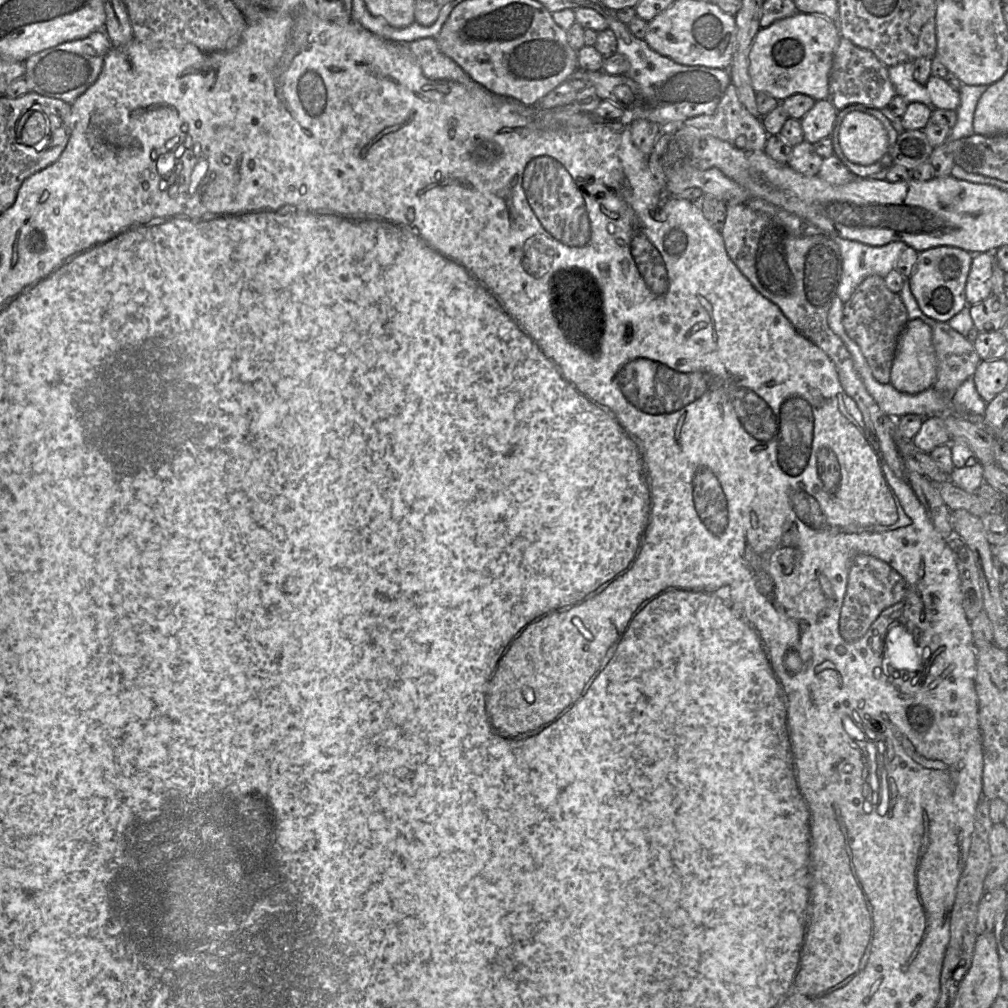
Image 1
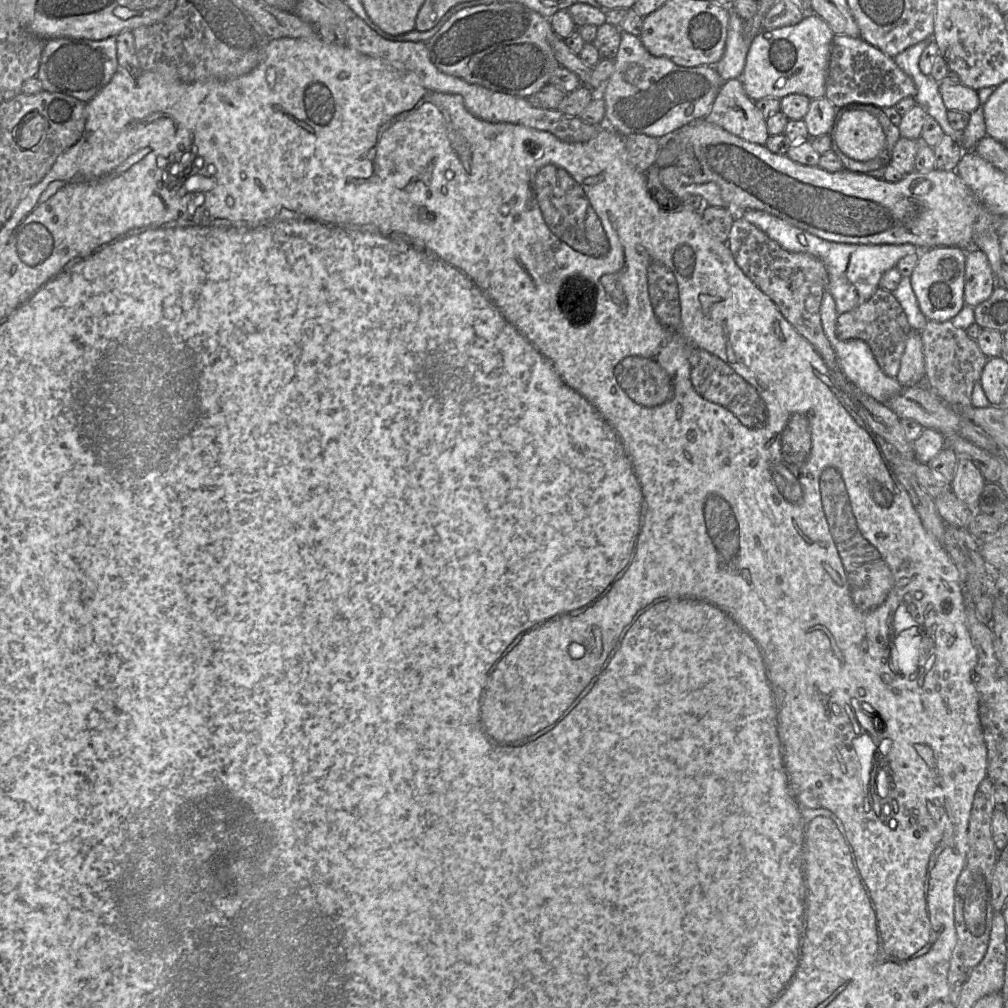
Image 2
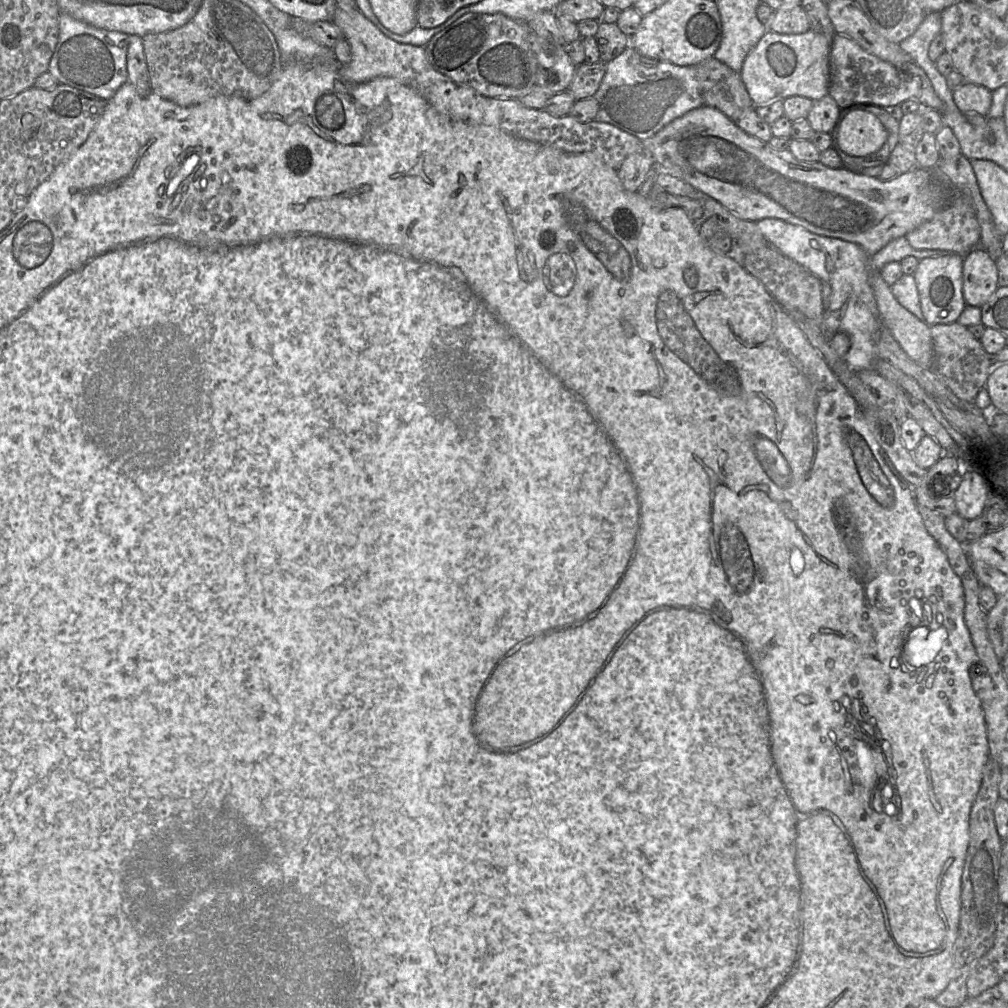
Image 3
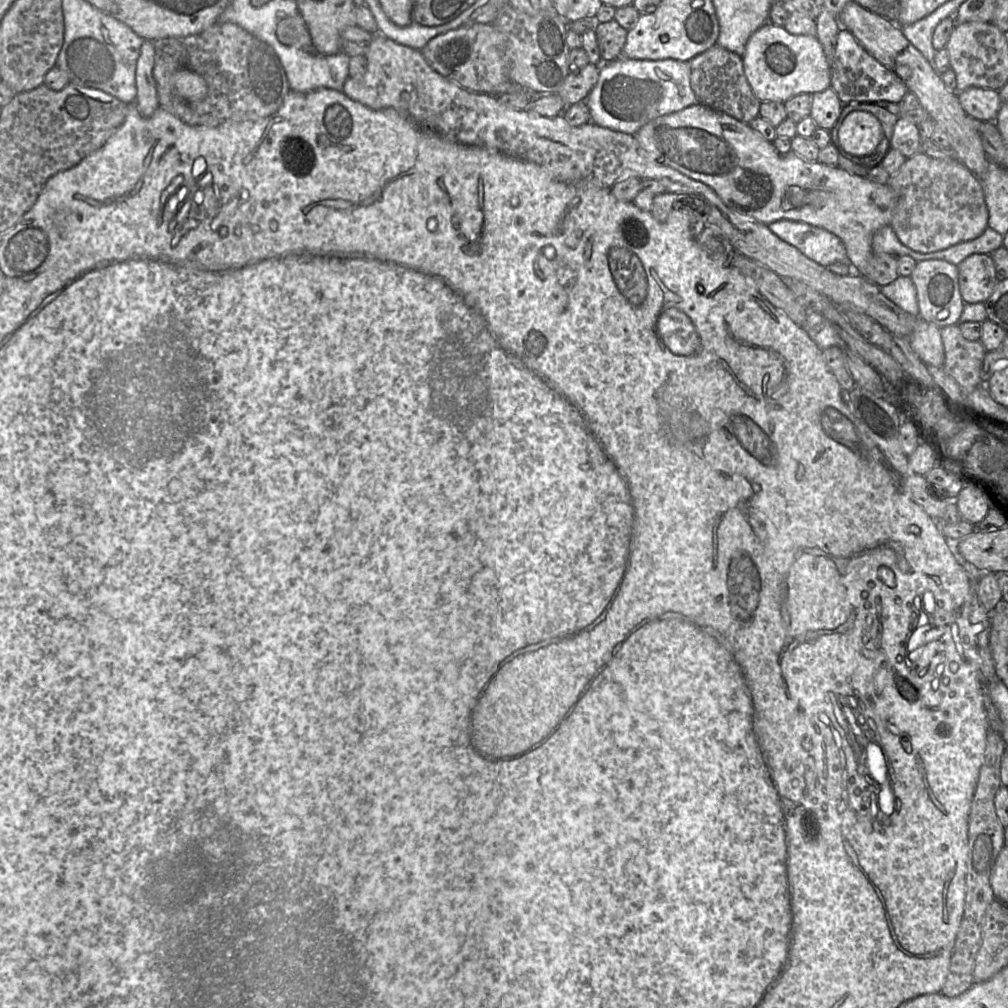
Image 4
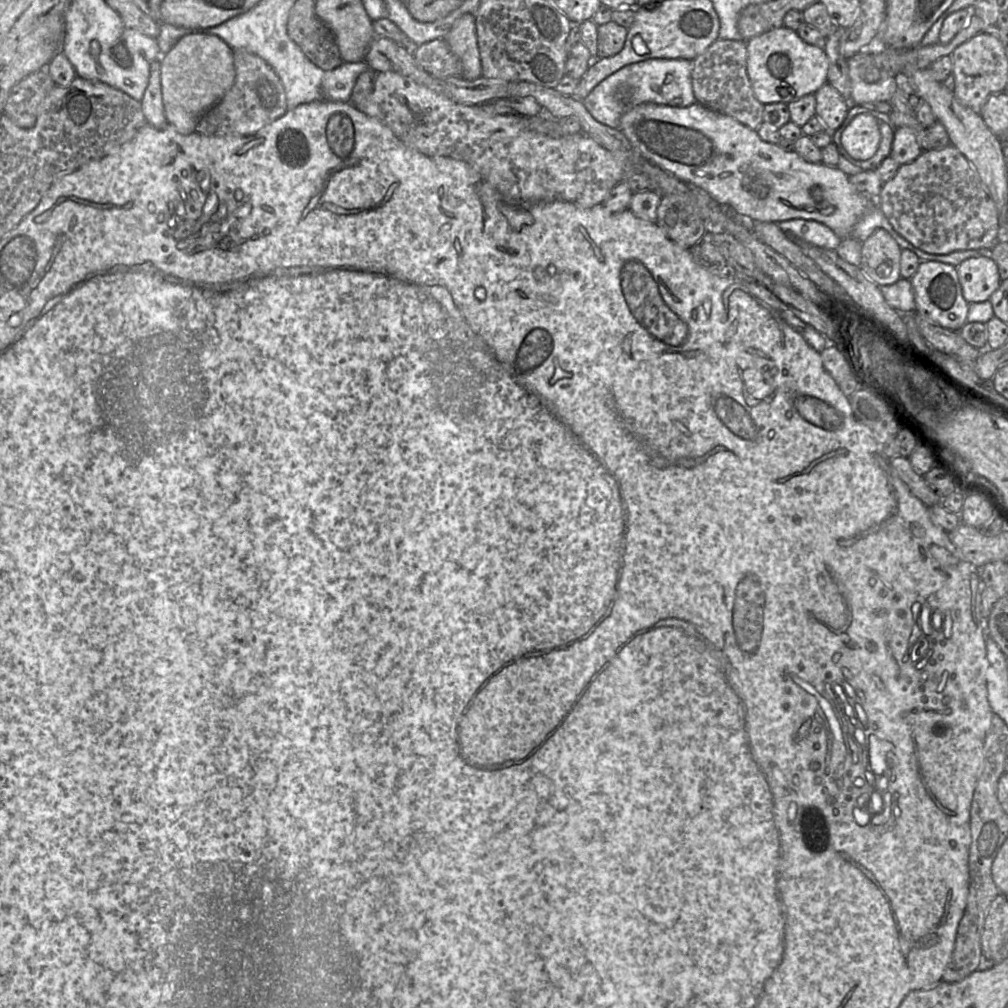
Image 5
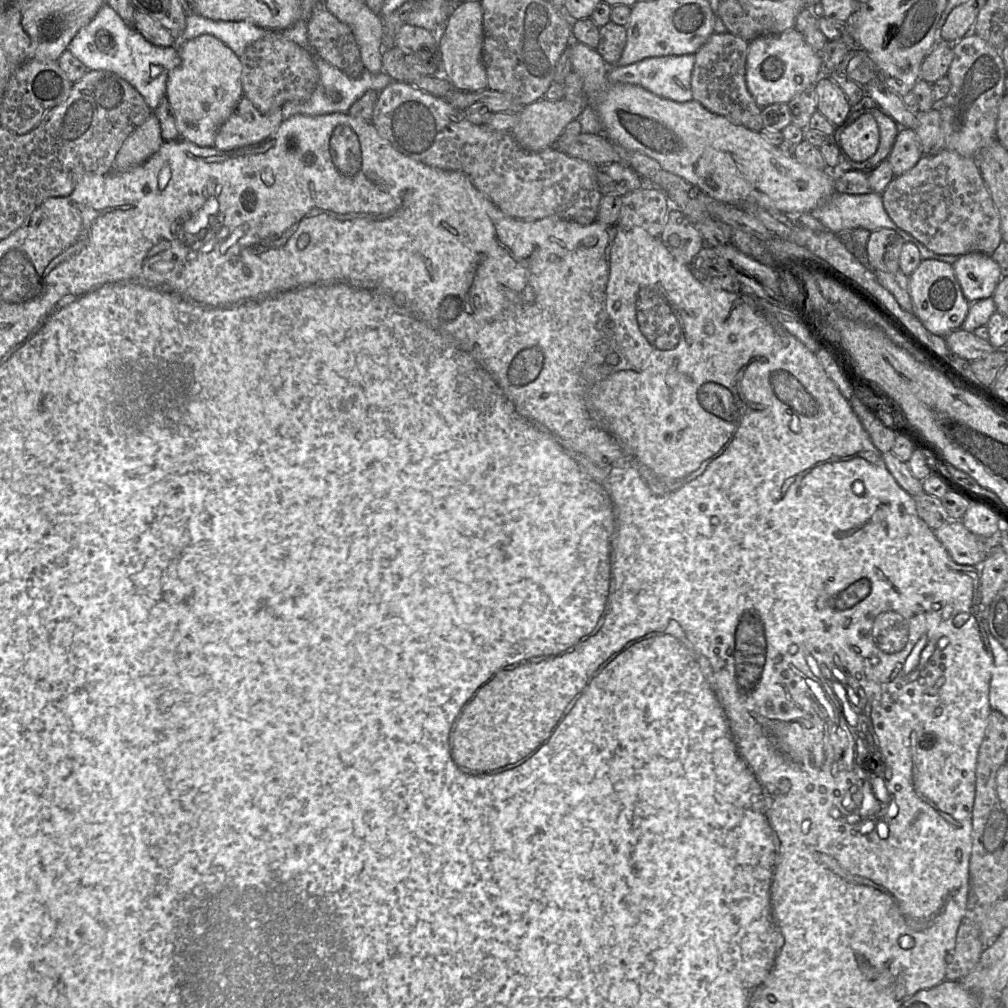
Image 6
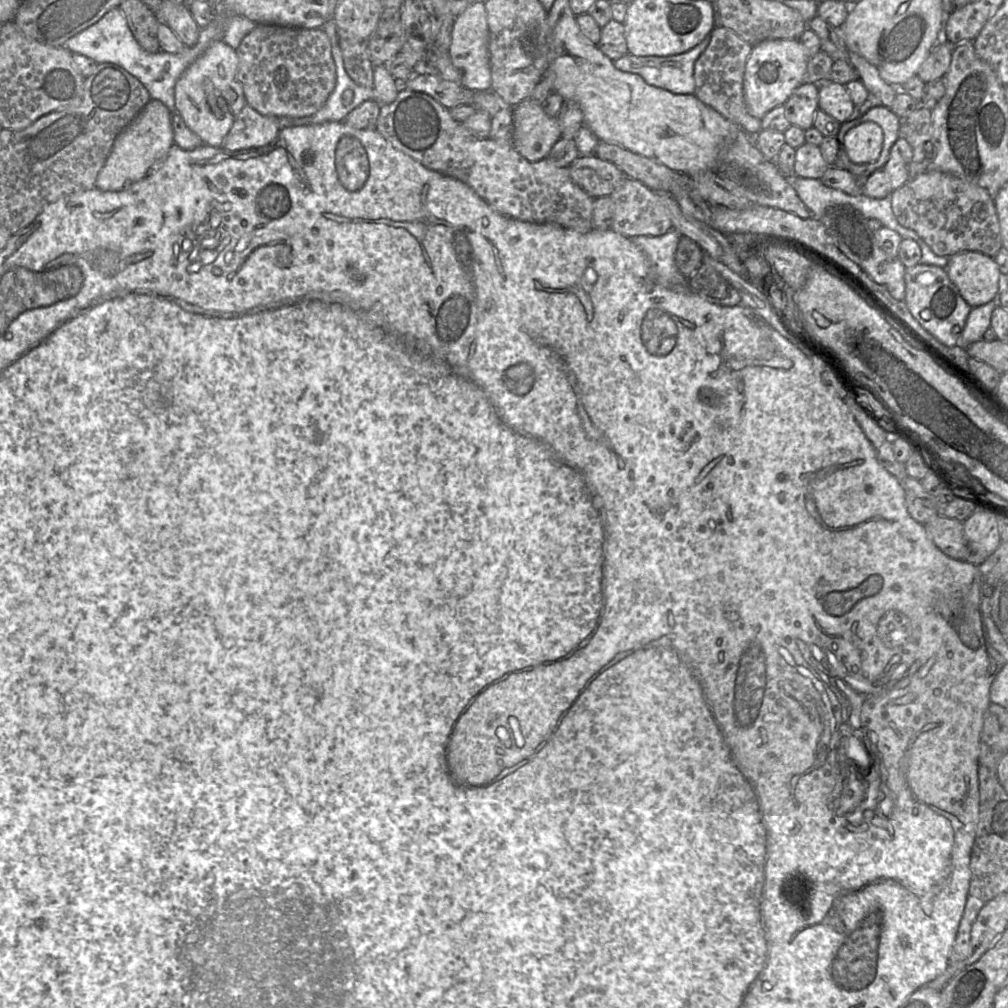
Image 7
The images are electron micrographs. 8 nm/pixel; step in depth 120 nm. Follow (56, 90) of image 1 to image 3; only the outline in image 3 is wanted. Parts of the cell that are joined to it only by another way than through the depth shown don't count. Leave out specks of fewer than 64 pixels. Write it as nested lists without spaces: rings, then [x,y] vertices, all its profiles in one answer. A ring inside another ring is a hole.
[[[66,13],[60,14],[59,39],[48,71],[59,85],[67,85],[110,100],[128,81],[127,48],[129,35],[96,28]]]

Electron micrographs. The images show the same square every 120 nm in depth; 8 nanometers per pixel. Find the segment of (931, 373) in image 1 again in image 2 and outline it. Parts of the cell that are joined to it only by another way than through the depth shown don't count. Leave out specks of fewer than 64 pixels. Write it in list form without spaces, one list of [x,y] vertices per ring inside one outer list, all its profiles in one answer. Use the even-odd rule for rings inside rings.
[[[912,331],[906,340],[896,379],[903,387],[919,385],[925,381],[923,344],[918,331]]]

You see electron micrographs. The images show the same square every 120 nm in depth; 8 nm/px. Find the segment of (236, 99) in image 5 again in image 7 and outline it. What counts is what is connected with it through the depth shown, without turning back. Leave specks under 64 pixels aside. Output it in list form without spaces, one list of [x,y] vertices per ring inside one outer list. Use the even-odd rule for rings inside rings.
[[[245,104],[224,138],[221,148],[241,151],[263,147],[271,144],[278,134],[279,117],[261,115]]]

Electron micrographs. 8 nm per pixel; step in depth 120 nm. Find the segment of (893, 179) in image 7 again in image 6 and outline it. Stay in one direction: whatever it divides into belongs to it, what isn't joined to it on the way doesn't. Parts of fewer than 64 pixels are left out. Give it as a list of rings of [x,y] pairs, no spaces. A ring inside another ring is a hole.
[[[900,128],[895,136],[892,151],[887,158],[894,176],[900,176],[912,169],[922,156],[922,145],[915,131]]]

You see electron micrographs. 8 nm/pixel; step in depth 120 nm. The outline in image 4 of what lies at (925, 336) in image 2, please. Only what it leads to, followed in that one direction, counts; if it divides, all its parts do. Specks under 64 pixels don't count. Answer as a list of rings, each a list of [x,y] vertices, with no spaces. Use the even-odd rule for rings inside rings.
[[[958,324],[941,328],[944,347],[944,371],[964,390],[984,384],[981,369],[986,350],[980,341],[967,340]]]

